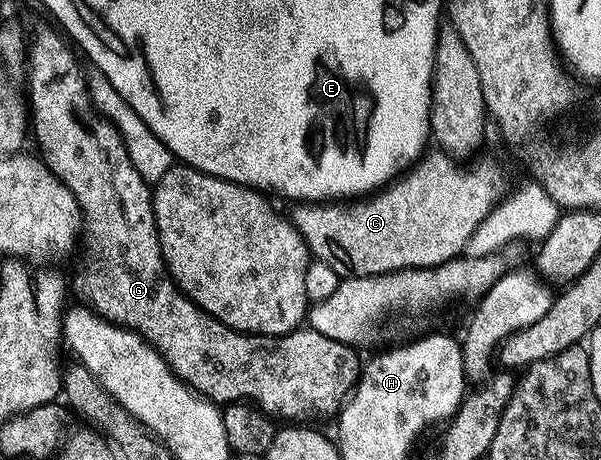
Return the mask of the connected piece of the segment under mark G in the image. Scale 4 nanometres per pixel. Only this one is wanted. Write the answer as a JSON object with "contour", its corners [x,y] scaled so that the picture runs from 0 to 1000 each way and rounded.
{"contour":[[[62,52],[47,72],[43,93],[43,128],[42,148],[45,157],[45,183],[48,187],[48,243],[52,252],[52,283],[62,291],[62,304],[68,311],[67,337],[75,357],[88,372],[90,383],[108,402],[108,411],[125,430],[125,439],[135,459],[135,485],[138,489],[138,530],[141,522],[141,539],[156,557],[161,567],[150,578],[143,591],[135,591],[121,609],[121,626],[118,617],[118,635],[130,643],[136,663],[146,665],[161,680],[163,687],[175,696],[183,696],[198,713],[215,713],[220,722],[230,722],[235,733],[248,748],[261,759],[261,767],[268,772],[278,789],[281,802],[296,817],[306,835],[314,837],[324,852],[334,854],[344,870],[354,872],[363,883],[376,883],[394,872],[413,872],[419,880],[426,880],[449,909],[463,909],[461,904],[507,904],[512,896],[529,896],[534,904],[552,907],[572,880],[577,863],[594,841],[594,826],[601,820],[604,783],[594,776],[594,757],[586,748],[572,748],[557,735],[544,735],[544,726],[531,726],[524,715],[512,709],[489,713],[486,722],[471,726],[469,730],[421,730],[416,722],[393,722],[389,713],[379,713],[369,696],[359,696],[348,678],[339,678],[336,670],[316,652],[300,626],[288,613],[281,585],[275,578],[275,565],[268,557],[268,537],[265,535],[265,517],[261,515],[261,493],[258,491],[258,465],[255,463],[255,422],[251,400],[233,385],[231,372],[225,370],[225,361],[218,357],[218,346],[211,335],[211,320],[205,313],[205,300],[185,263],[176,261],[166,246],[156,241],[148,220],[148,198],[143,187],[143,167],[140,154],[125,130],[123,117],[118,113],[120,102],[113,89],[97,70],[97,74],[78,52]]]}

